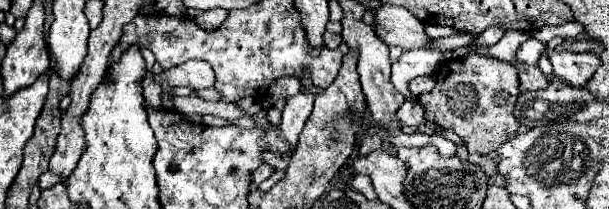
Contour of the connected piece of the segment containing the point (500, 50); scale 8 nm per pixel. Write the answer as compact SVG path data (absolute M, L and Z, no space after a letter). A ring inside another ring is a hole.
M507 30L505 36L497 44L493 44L493 46L475 46L471 50L471 54L483 54L483 56L497 58L501 62L509 62L513 66L521 66L521 62L517 60L517 50L527 38L529 38L529 34L525 34L525 32Z

